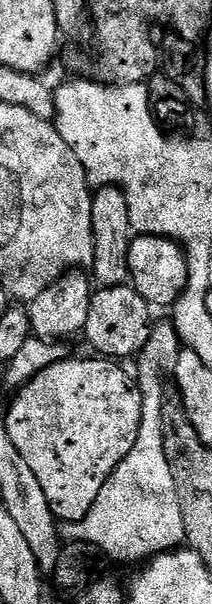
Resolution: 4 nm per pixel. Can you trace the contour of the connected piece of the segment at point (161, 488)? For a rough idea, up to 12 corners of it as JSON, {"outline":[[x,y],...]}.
{"outline":[[154,322],[136,356],[139,437],[63,527],[110,560],[137,563],[185,543],[163,449],[165,379],[183,344]]}

